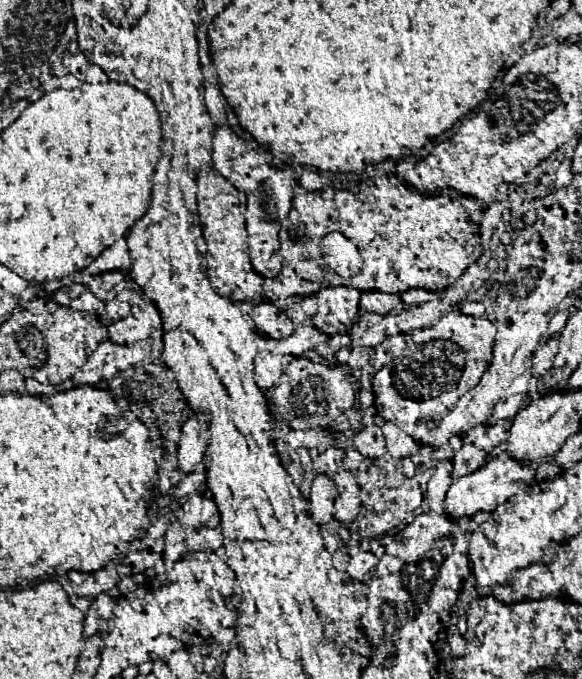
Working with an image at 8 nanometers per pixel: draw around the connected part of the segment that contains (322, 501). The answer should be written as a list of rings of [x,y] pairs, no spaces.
[[[316,474],[312,480],[308,497],[310,516],[316,522],[328,522],[328,518],[332,514],[334,500],[336,500],[336,486],[334,486],[334,482],[328,476],[324,476],[324,474]]]

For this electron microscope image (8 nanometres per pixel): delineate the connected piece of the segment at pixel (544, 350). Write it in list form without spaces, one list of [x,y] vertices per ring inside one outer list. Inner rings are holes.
[[[550,342],[550,344],[544,344],[536,354],[534,354],[534,360],[532,360],[532,372],[534,376],[540,376],[548,370],[552,358],[556,354],[556,342]],[[538,370],[538,372],[536,372]]]

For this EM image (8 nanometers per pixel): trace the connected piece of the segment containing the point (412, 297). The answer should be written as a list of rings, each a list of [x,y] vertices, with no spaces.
[[[412,288],[400,294],[400,300],[406,304],[424,304],[428,300],[434,300],[434,296],[438,296],[438,292],[430,292],[424,288]]]

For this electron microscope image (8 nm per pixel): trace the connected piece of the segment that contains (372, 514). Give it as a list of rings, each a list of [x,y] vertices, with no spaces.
[[[348,448],[344,454],[344,466],[350,476],[354,476],[354,482],[360,488],[360,514],[356,518],[356,526],[360,532],[369,534],[369,539],[377,538],[403,524],[407,516],[422,502],[418,482],[404,478],[398,470],[398,462],[388,454],[380,456],[378,460],[366,460],[354,448]]]

